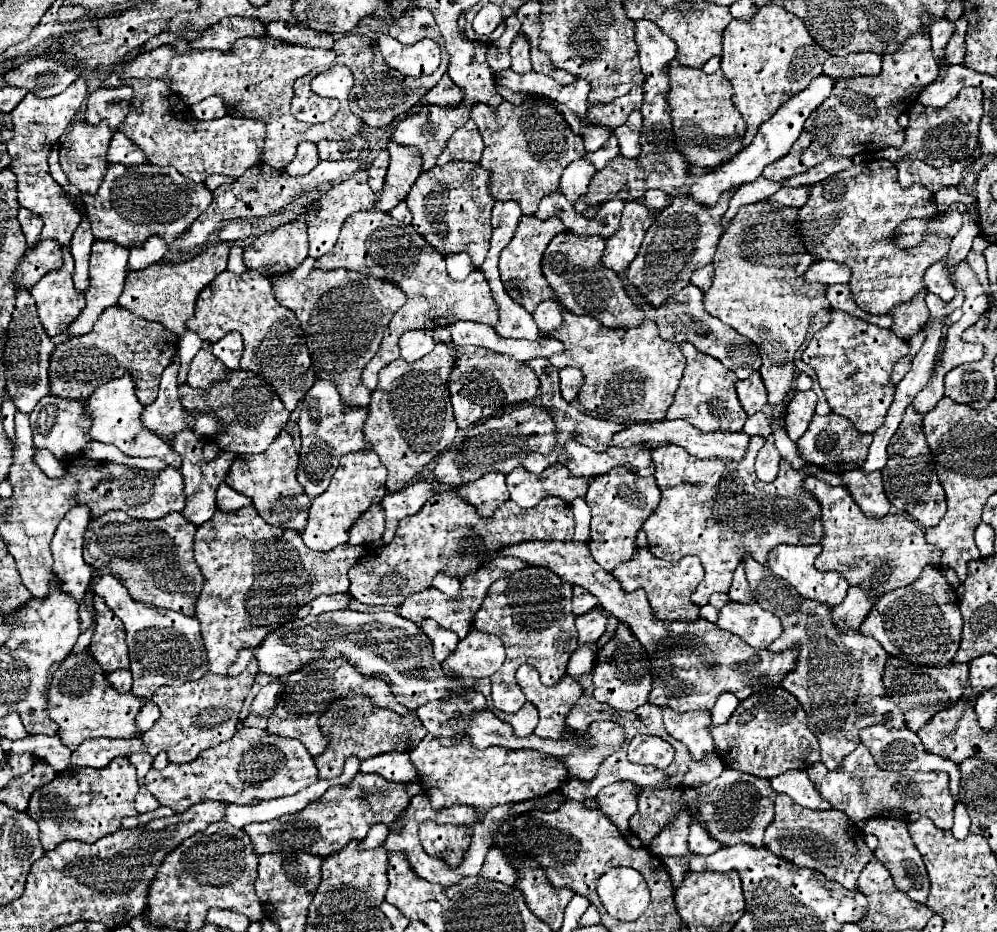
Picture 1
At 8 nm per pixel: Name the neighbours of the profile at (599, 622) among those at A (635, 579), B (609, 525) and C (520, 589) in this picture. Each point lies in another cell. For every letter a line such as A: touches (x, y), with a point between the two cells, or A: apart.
A: apart
B: apart
C: touches (576, 630)

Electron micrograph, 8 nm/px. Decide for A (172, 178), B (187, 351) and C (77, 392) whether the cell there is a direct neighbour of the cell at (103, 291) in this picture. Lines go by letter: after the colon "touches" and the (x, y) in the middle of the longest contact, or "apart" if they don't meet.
A: touches (113, 242)
B: apart
C: touches (93, 323)

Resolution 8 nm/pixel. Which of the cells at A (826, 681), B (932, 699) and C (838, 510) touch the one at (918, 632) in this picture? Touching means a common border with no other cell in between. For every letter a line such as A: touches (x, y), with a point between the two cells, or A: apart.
A: touches (875, 640)
B: touches (920, 664)
C: touches (914, 580)

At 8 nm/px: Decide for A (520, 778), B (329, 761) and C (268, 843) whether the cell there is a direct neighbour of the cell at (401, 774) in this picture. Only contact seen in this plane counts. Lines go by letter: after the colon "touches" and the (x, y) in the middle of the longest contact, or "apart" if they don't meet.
A: touches (413, 766)
B: touches (385, 752)
C: touches (382, 777)

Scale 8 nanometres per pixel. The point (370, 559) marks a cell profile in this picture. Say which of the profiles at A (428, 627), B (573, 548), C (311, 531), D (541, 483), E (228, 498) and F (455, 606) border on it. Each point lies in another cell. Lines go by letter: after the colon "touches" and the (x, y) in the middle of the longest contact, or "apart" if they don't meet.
A: apart
B: touches (534, 540)
C: apart
D: touches (539, 501)
E: apart
F: touches (480, 568)

